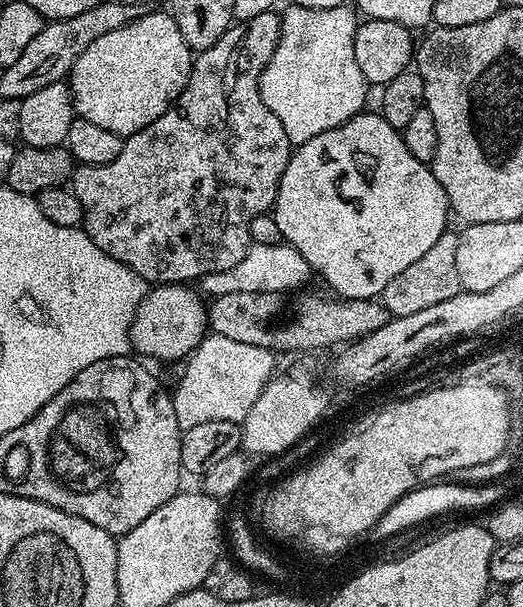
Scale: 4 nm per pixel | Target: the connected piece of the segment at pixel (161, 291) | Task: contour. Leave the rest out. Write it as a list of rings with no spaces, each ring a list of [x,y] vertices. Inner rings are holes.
[[[186,283],[154,285],[134,312],[130,324],[130,344],[143,353],[143,358],[155,357],[156,362],[165,363],[189,358],[207,333],[208,305],[197,288]]]

